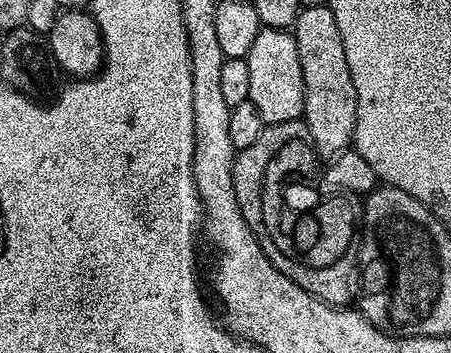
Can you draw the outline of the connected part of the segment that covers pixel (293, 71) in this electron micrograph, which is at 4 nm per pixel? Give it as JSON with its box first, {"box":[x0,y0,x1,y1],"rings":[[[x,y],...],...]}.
{"box":[247,26,304,124],"rings":[[[261,26],[247,57],[250,65],[250,99],[258,105],[265,124],[295,123],[304,113],[304,82],[295,34],[283,27]]]}

